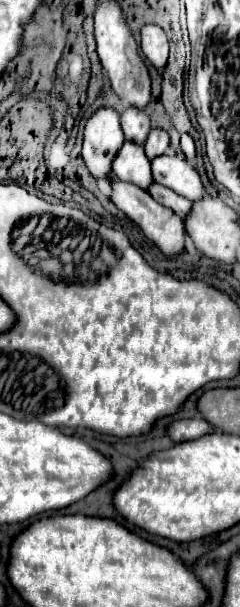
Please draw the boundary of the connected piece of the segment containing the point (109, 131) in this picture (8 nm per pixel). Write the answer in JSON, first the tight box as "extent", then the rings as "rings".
{"extent":[82,107,124,181],"rings":[[[112,107],[98,109],[86,123],[82,157],[88,171],[98,179],[106,181],[112,177],[112,163],[124,145],[120,129],[120,115]]]}

